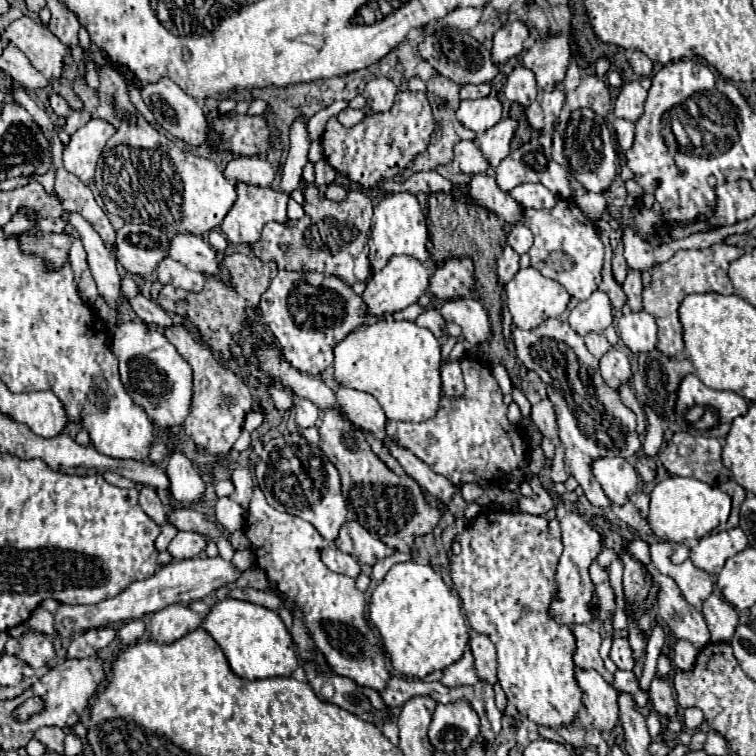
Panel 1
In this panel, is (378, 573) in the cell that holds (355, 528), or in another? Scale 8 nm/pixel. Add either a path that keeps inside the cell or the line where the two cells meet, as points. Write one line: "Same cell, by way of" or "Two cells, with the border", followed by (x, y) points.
Two cells, with the border (369, 569), (372, 566), (374, 566), (376, 562), (381, 562), (382, 560), (384, 560), (384, 558), (389, 558), (390, 556), (396, 555)

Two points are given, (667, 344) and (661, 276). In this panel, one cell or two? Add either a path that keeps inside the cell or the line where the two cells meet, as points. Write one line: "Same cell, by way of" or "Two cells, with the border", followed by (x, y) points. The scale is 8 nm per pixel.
Same cell, by way of (659, 289)

